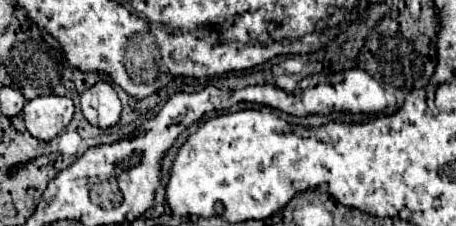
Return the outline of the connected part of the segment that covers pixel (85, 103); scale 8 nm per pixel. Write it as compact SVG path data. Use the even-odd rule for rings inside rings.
M97 82L81 96L81 112L89 120L89 124L99 128L111 128L121 118L121 100L111 84Z

